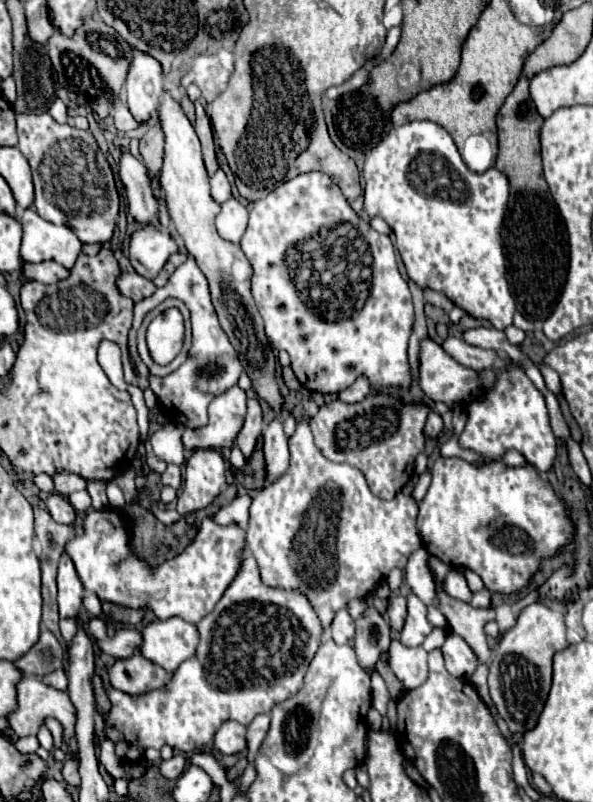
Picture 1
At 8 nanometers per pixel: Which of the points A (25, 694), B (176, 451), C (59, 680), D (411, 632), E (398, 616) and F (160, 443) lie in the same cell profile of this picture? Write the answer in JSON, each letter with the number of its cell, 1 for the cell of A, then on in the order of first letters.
{"A":1,"B":2,"C":3,"D":4,"E":5,"F":2}

